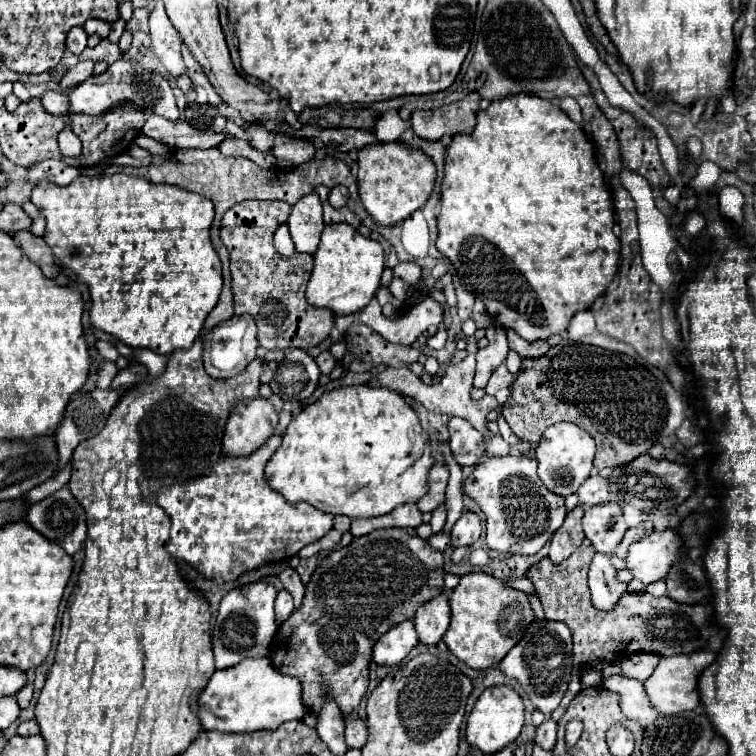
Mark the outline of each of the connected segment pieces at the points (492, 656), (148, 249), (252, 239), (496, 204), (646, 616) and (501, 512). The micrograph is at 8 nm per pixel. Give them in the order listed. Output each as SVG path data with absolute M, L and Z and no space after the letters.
M470 572L460 576L458 586L450 592L450 626L444 634L444 642L450 652L470 668L496 666L506 652L522 638L526 626L534 620L528 596L514 588L504 586L498 578L486 572Z
M116 173L100 176L78 176L74 182L68 186L58 186L54 182L42 180L34 186L32 190L32 202L42 210L46 218L46 232L44 232L44 242L52 248L54 260L64 268L76 274L76 278L84 284L88 284L90 294L92 294L92 308L90 308L90 320L94 328L108 332L122 340L130 348L150 348L158 354L170 354L176 348L190 348L196 336L200 334L200 328L208 316L208 312L216 306L220 290L222 290L222 270L220 270L220 260L212 248L210 242L210 224L214 218L214 206L208 198L196 192L186 192L184 188L176 188L172 184L152 184L148 180L128 175Z
M246 200L232 206L220 226L220 238L230 252L230 274L232 274L232 290L234 290L234 312L236 316L250 314L258 328L258 344L266 350L292 350L292 348L312 348L320 344L334 326L334 314L328 308L312 308L306 302L304 290L312 272L312 256L310 254L294 254L292 258L276 256L273 246L273 235L276 226L288 220L290 204L278 200Z
M516 94L506 96L504 100L494 100L486 110L476 114L476 128L470 134L456 134L446 148L444 160L444 180L440 188L440 214L438 214L438 238L436 248L452 262L460 284L464 290L480 298L488 310L488 314L504 328L514 328L524 340L534 342L538 338L548 338L552 334L560 334L568 328L568 320L578 310L590 308L590 304L604 294L606 286L614 280L618 272L620 258L620 242L614 234L614 212L610 202L610 192L604 186L604 176L594 158L594 146L584 136L580 124L570 120L564 110L556 110L550 100L532 96L532 94Z
M578 548L568 560L562 564L554 564L550 558L540 560L536 566L532 566L526 572L526 578L534 584L540 602L544 606L548 620L562 620L570 626L572 638L574 638L574 672L570 678L570 686L566 696L562 698L562 704L552 712L552 720L560 720L564 712L568 710L572 698L582 690L580 686L580 670L592 662L616 662L622 658L628 658L638 652L646 654L658 654L658 656L672 656L672 654L688 654L700 650L710 634L710 616L712 608L704 604L678 604L672 602L668 596L650 596L646 592L630 594L624 592L620 596L616 608L608 612L600 612L594 608L586 572L590 566L590 560L594 556L594 548Z
M508 454L508 456L496 456L488 458L486 462L474 466L474 472L464 482L464 492L476 500L476 504L486 514L486 542L488 548L498 552L512 552L512 554L536 554L550 538L552 534L562 526L566 518L564 498L556 496L554 492L548 492L544 484L538 480L536 460L524 456L524 454Z

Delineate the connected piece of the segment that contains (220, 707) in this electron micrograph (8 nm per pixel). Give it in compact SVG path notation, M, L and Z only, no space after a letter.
M248 658L232 668L216 670L198 694L198 718L204 730L254 732L274 730L282 722L302 720L306 708L300 700L300 682L276 672L268 658Z

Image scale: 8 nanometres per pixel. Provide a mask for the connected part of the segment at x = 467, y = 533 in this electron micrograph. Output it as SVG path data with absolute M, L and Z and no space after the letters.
M464 512L452 528L452 546L468 546L480 538L480 518L474 512Z

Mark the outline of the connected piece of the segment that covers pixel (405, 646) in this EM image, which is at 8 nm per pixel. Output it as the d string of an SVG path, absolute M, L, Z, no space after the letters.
M400 622L390 628L372 646L372 660L380 666L398 666L410 650L418 644L418 636L412 622Z

